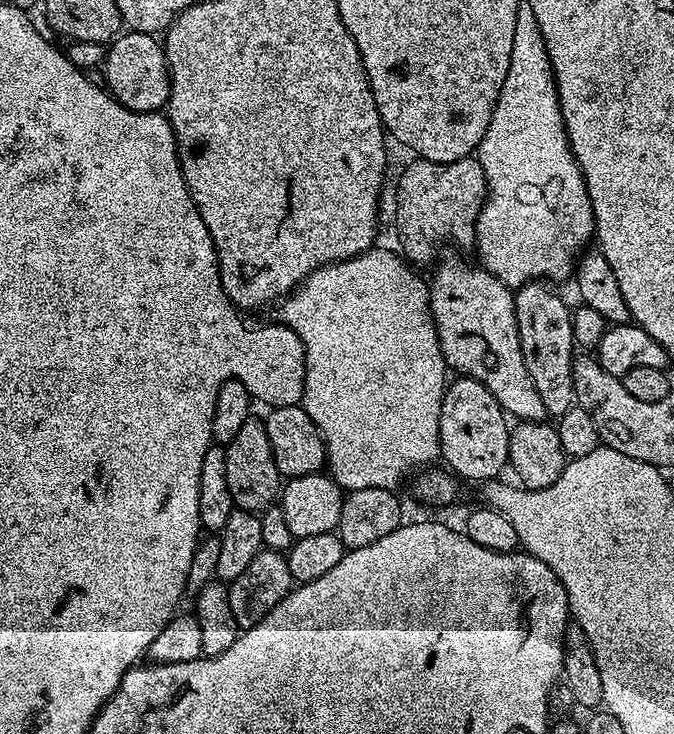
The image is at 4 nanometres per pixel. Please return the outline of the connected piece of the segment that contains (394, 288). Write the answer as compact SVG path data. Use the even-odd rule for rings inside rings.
M373 246L361 256L340 260L337 264L328 264L324 268L314 270L304 279L304 283L295 292L288 293L286 299L279 305L281 306L280 316L278 316L279 323L285 324L290 330L294 330L294 334L298 334L298 338L302 338L306 358L306 382L304 383L302 407L306 410L306 414L310 414L314 426L318 426L320 436L324 440L324 449L328 452L327 471L345 493L367 488L399 489L398 486L403 482L404 476L410 475L415 468L418 468L417 470L427 469L437 463L435 460L441 459L440 415L446 387L446 379L444 380L446 365L428 301L429 285L425 281L423 284L412 273L415 271L409 267L403 255L396 253L395 256L390 249L380 247Z

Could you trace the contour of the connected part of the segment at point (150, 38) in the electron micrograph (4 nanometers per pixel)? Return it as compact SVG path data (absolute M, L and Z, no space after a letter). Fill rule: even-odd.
M121 31L120 35L107 45L104 64L108 73L105 74L103 83L122 106L135 112L158 112L167 105L168 63L164 59L163 43L153 33Z

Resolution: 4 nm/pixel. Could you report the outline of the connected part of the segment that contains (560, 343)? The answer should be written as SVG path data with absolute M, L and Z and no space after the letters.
M530 280L521 288L515 289L516 321L518 334L522 342L522 358L526 358L526 370L530 370L530 378L534 382L534 390L538 390L542 398L542 406L546 406L548 416L558 418L566 414L576 404L576 383L572 377L572 361L574 359L574 341L572 338L573 309L555 292L551 283L543 280Z

